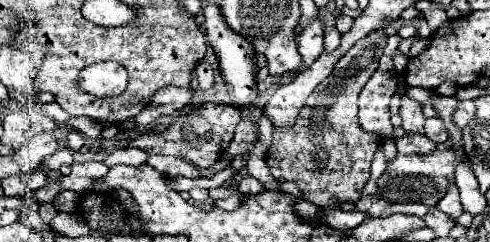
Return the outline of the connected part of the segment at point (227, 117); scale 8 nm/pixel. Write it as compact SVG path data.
M206 102L200 106L190 108L182 116L178 116L166 130L158 134L144 134L128 142L128 146L136 146L144 150L148 156L154 154L164 154L164 156L176 156L182 158L198 168L208 168L212 166L218 156L228 148L236 124L240 122L240 110L230 106L230 104L218 104L218 102Z

